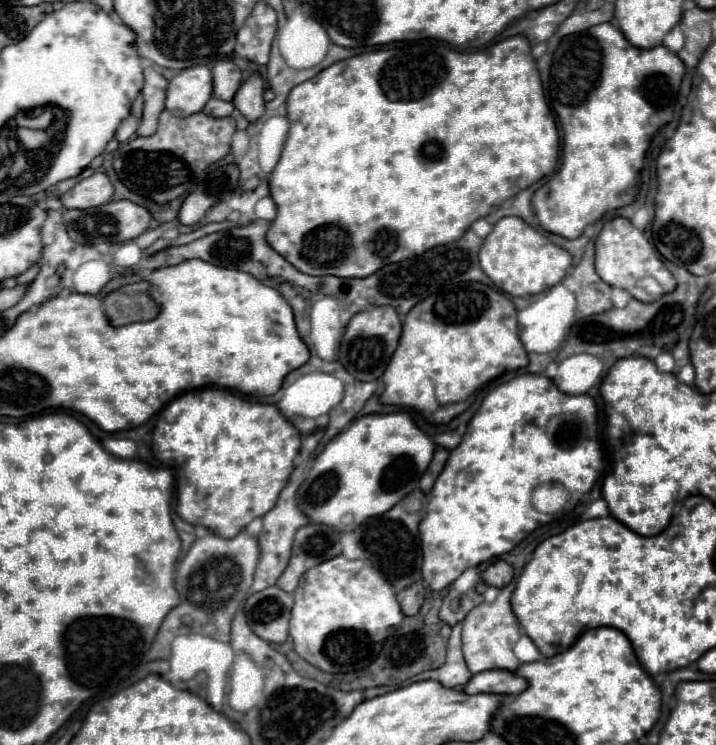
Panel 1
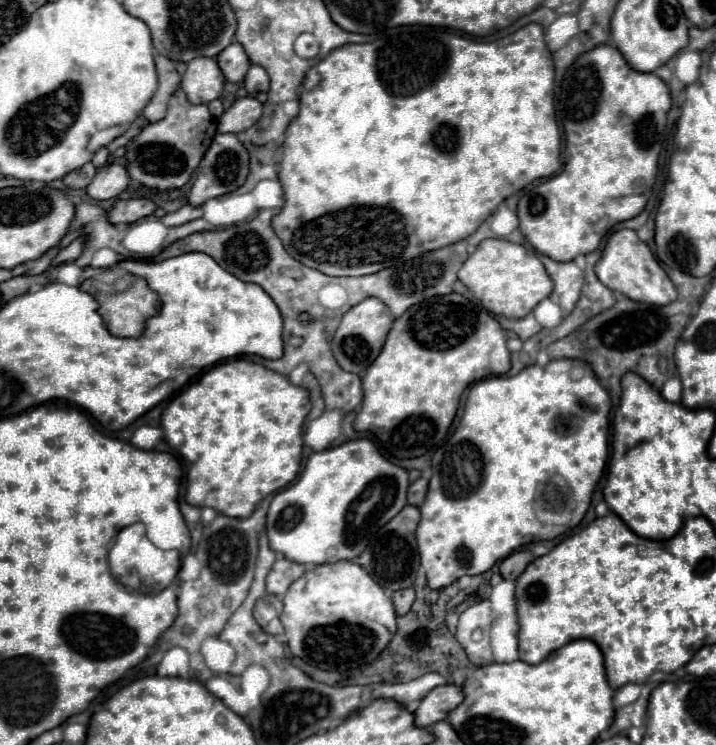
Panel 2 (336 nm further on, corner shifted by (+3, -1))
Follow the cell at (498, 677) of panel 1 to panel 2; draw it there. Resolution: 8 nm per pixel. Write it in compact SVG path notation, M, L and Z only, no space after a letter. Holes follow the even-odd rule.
M446 684L434 688L416 708L416 726L420 728L430 728L432 724L446 720L448 712L454 710L458 704L464 700L464 690L462 686L456 684Z

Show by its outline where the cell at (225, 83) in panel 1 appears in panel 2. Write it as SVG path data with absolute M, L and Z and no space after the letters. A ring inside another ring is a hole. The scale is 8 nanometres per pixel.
M238 42L230 44L224 52L220 52L220 56L216 56L216 60L218 60L218 66L220 66L226 82L242 82L250 68L250 60Z

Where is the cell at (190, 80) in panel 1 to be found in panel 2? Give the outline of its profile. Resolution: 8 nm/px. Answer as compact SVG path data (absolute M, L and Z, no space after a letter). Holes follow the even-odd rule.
M192 60L186 74L182 76L182 90L192 104L208 104L220 98L224 88L224 76L216 60Z

